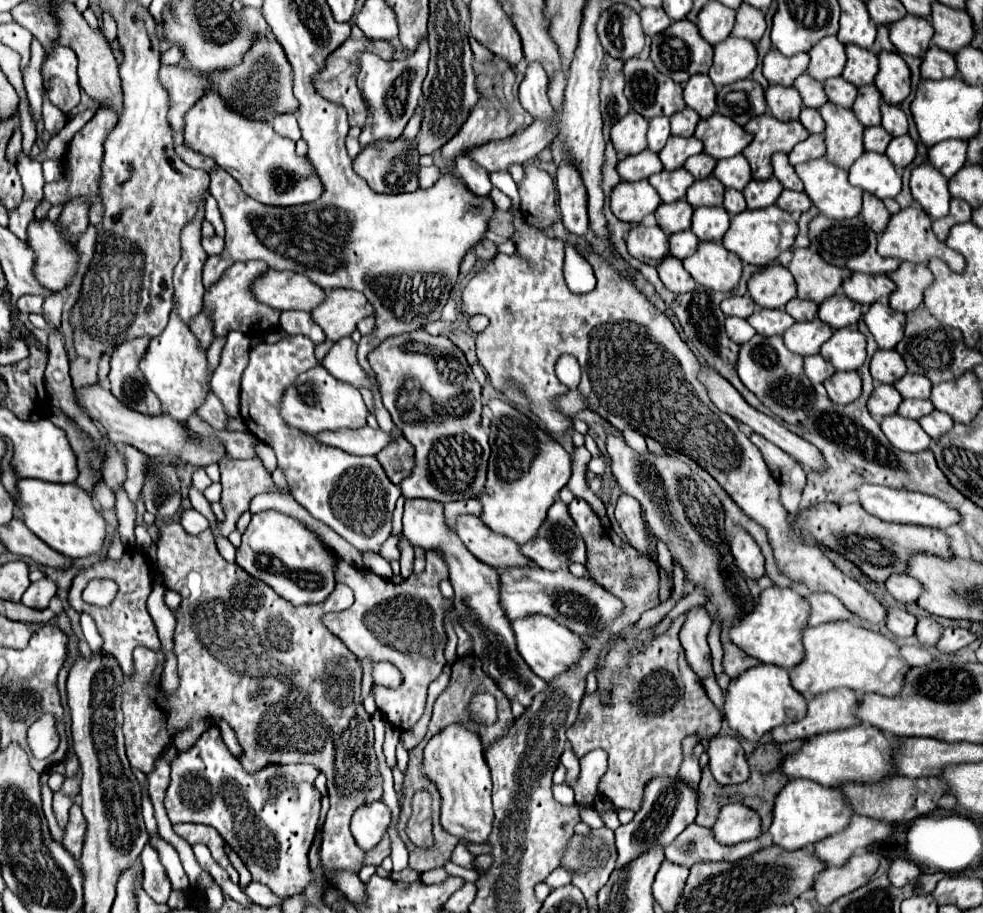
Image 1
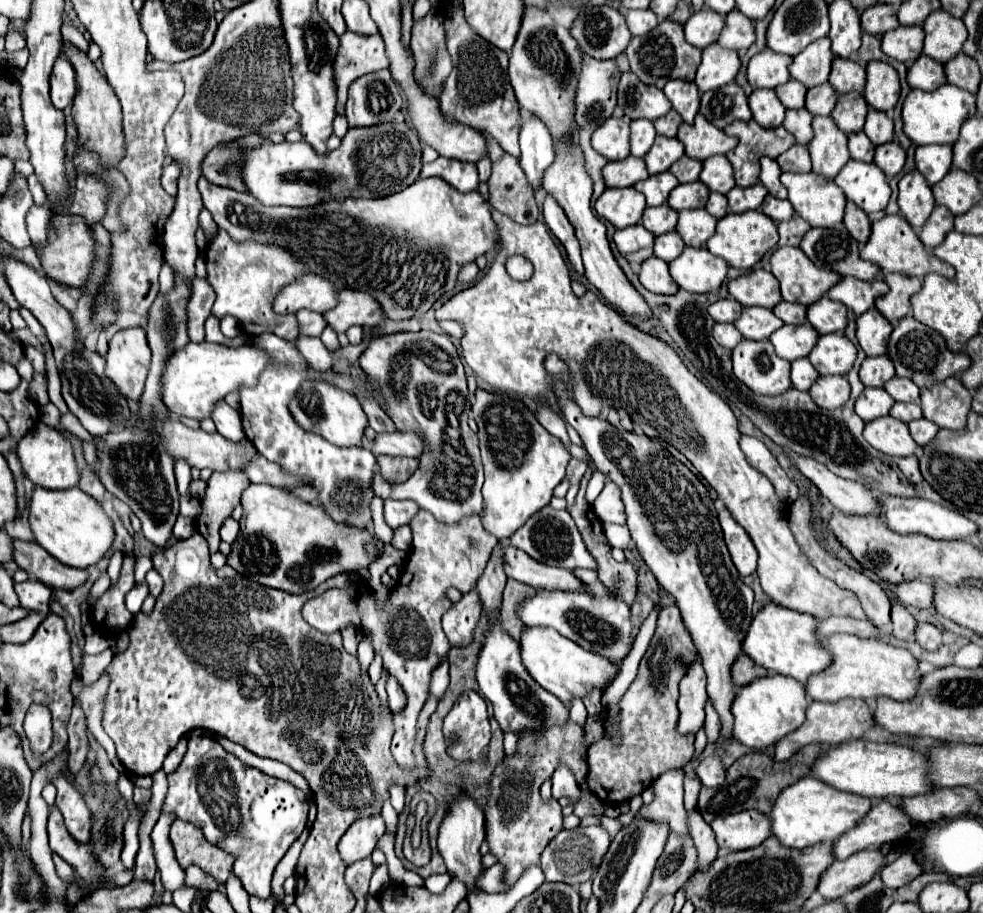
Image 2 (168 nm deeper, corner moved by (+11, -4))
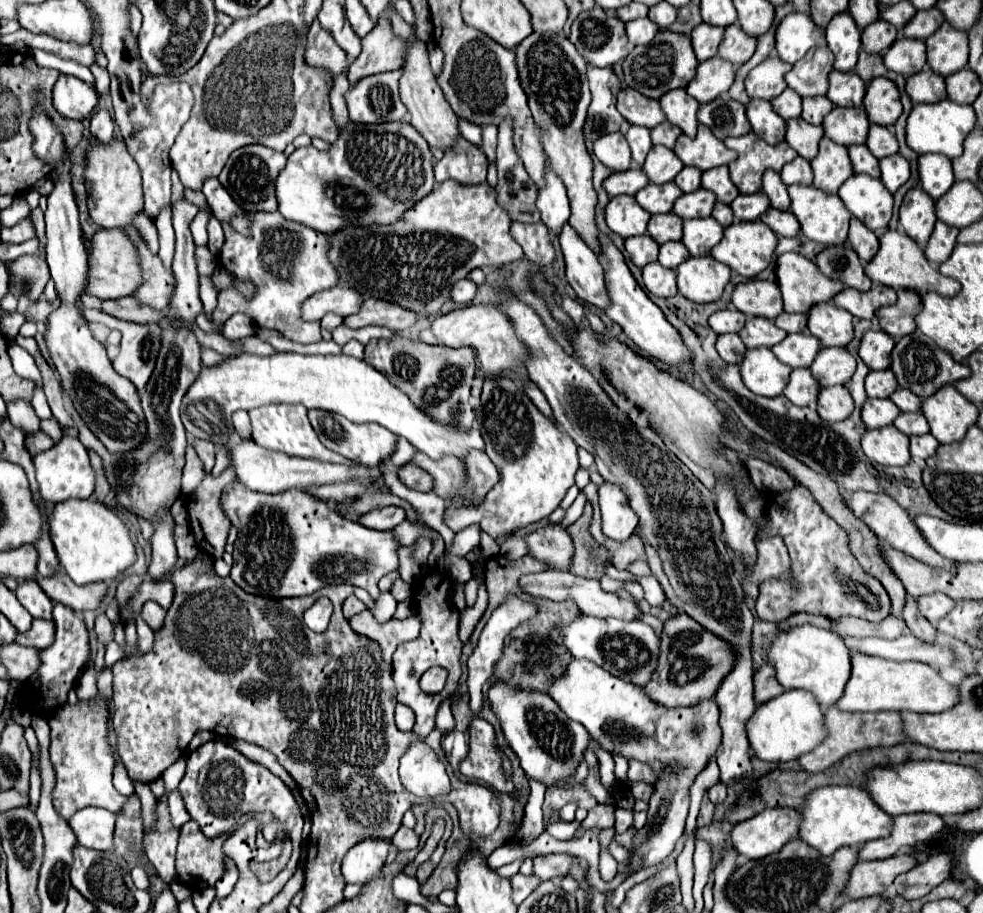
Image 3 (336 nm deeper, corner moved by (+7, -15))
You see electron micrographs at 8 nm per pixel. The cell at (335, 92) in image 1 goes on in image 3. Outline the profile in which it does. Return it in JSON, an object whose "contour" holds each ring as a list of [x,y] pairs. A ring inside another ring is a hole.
{"contour":[[[386,17],[376,21],[376,27],[362,39],[362,53],[350,63],[348,81],[358,83],[366,75],[396,71],[404,63],[402,41],[392,35]]]}

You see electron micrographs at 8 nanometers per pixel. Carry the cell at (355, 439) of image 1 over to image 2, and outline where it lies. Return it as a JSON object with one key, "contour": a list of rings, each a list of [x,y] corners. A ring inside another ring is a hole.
{"contour":[[[394,432],[394,434],[378,434],[374,442],[364,442],[364,448],[372,450],[376,456],[410,456],[420,458],[424,452],[424,442],[416,432]]]}

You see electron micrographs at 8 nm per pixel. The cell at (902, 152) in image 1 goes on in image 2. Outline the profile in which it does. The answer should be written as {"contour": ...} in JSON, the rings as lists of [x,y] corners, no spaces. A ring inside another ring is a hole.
{"contour":[[[886,142],[882,146],[876,148],[876,156],[874,156],[874,164],[888,176],[896,176],[902,166],[904,166],[904,160],[906,160],[906,154],[904,150],[900,148],[900,144],[896,142]]]}

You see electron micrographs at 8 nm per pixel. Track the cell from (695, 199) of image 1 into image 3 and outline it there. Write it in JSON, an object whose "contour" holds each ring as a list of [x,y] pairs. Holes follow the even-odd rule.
{"contour":[[[698,189],[692,193],[686,193],[676,199],[674,213],[682,219],[694,219],[694,217],[708,217],[714,207],[714,193],[708,189]]]}

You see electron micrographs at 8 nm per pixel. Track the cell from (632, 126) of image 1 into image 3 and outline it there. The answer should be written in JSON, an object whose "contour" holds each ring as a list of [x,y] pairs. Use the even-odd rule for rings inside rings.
{"contour":[[[622,133],[602,135],[594,143],[594,155],[612,171],[626,171],[632,165],[630,147]]]}

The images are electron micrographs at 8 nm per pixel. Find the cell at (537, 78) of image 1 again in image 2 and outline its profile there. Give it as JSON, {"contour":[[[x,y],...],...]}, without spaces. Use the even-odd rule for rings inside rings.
{"contour":[[[522,110],[522,132],[520,132],[520,166],[526,172],[528,184],[536,190],[542,186],[546,168],[554,162],[554,144],[546,126]]]}

